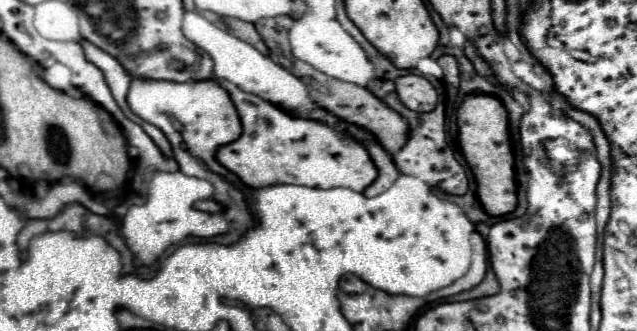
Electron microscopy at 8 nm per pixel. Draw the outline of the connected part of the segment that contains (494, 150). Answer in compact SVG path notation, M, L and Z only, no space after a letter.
M467 94L457 112L460 150L475 176L477 198L491 216L505 216L517 208L513 154L507 132L507 110L489 94Z

